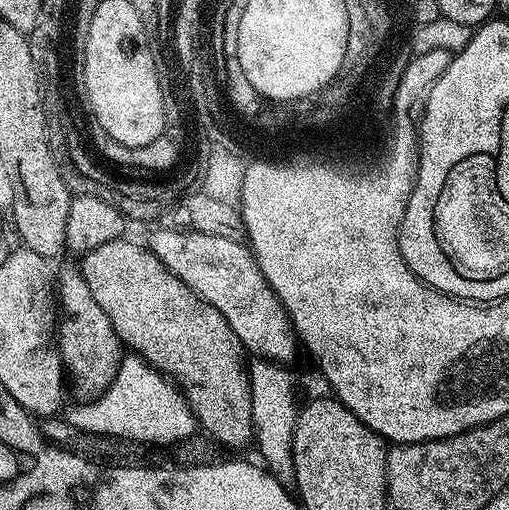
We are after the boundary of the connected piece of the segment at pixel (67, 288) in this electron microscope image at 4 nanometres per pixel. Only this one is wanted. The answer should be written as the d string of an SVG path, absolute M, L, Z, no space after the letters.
M72 272L69 278L59 279L58 298L62 309L62 321L58 326L58 349L67 377L71 385L73 382L82 393L88 394L84 396L100 394L112 383L120 367L121 340L79 273Z

